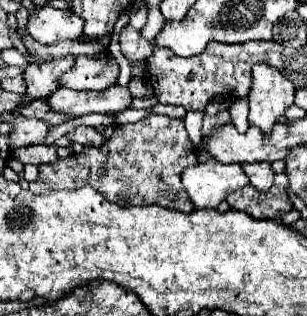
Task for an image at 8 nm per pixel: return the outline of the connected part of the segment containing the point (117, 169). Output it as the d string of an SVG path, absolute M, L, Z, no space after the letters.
M155 114L135 124L117 126L113 136L99 148L83 148L79 154L57 160L55 164L39 165L39 177L29 183L29 190L33 194L43 194L49 190L77 190L81 186L91 186L119 206L155 204L193 212L195 206L181 184L181 172L197 162L197 150L185 132L185 124Z

